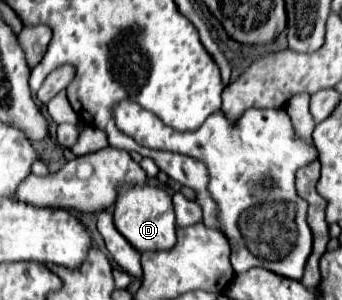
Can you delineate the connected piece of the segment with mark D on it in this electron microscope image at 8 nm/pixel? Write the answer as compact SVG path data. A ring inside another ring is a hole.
M141 185L141 187L123 187L119 191L119 199L113 209L113 221L115 229L135 247L139 253L145 251L169 251L175 245L175 211L171 197L151 185ZM135 189L135 197L133 191Z

